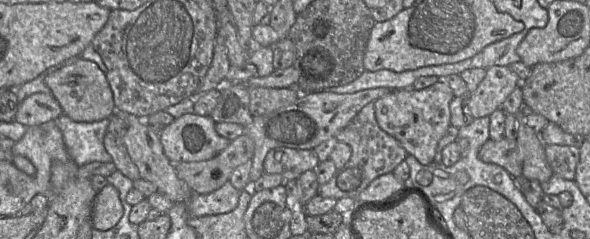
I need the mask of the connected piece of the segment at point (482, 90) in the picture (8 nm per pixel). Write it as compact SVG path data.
M509 66L486 69L486 75L476 90L468 94L468 108L473 118L489 117L500 109L517 85L520 85L520 79Z

